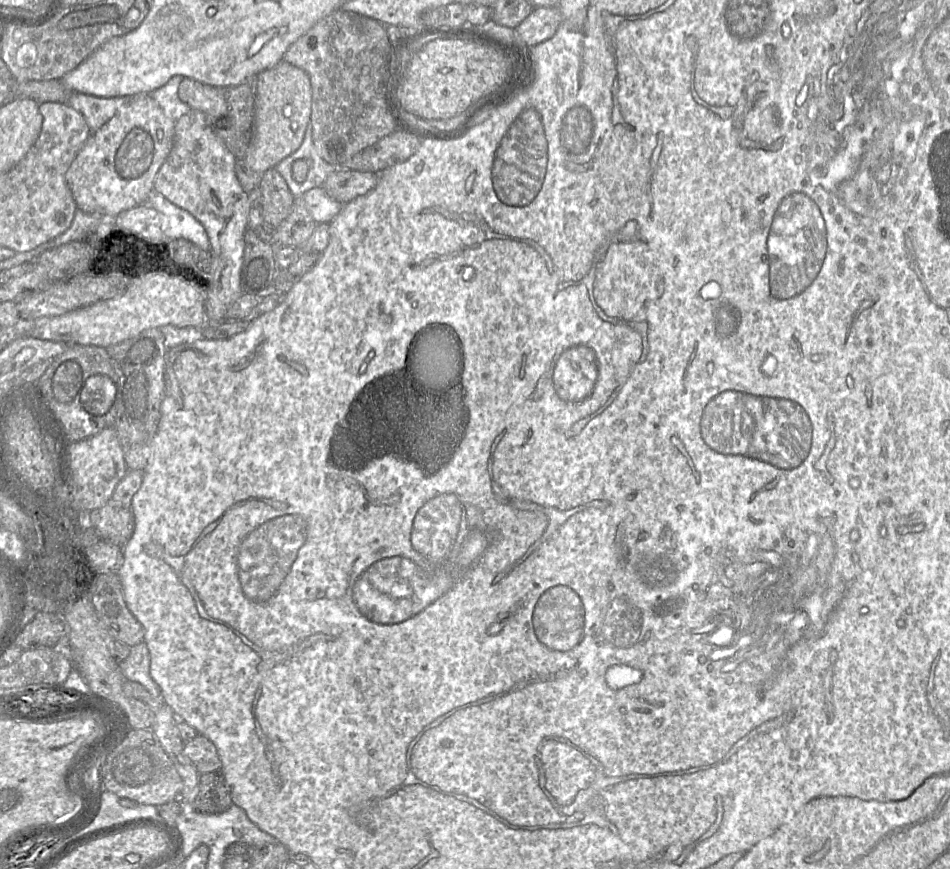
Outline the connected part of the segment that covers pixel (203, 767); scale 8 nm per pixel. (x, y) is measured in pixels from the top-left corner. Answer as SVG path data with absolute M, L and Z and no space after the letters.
M198 734L194 739L184 744L183 752L200 775L221 771L222 762L217 749L207 737Z

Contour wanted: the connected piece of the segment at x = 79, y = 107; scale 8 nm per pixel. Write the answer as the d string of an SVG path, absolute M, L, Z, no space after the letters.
M73 93L67 99L67 104L84 116L92 134L108 122L122 105L128 103L129 98L131 97L103 98Z

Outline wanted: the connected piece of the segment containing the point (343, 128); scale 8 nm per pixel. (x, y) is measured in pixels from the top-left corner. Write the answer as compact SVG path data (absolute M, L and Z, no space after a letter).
M338 8L315 23L283 55L283 61L302 69L309 77L312 139L317 153L327 163L341 165L397 130L384 97L384 75L391 46L390 28L373 18Z

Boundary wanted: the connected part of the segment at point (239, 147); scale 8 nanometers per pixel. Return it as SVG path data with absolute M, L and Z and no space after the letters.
M184 78L178 89L181 101L204 113L206 122L237 160L244 159L253 136L255 87L253 81L238 86L215 87Z

